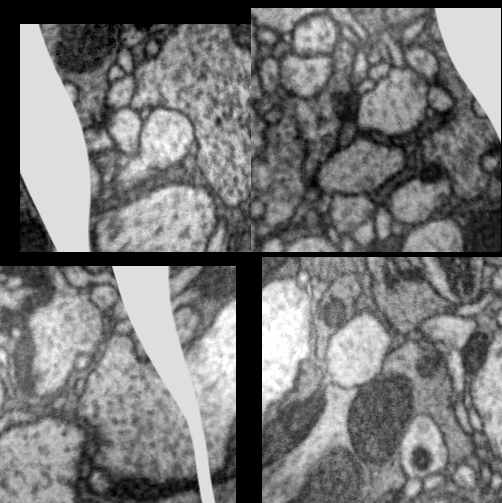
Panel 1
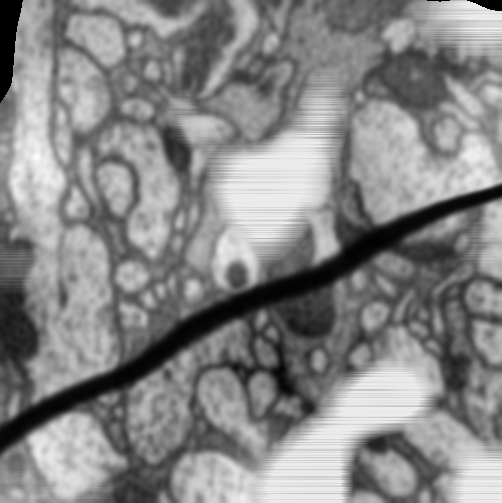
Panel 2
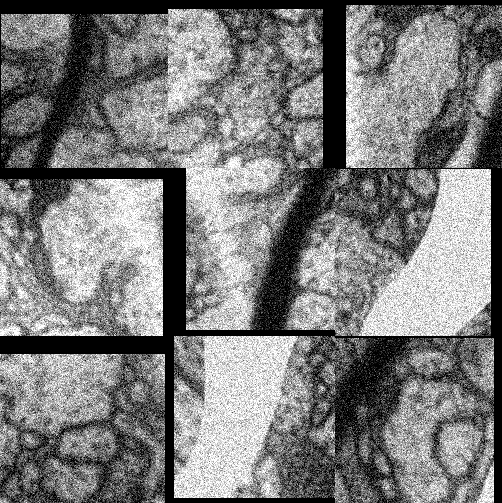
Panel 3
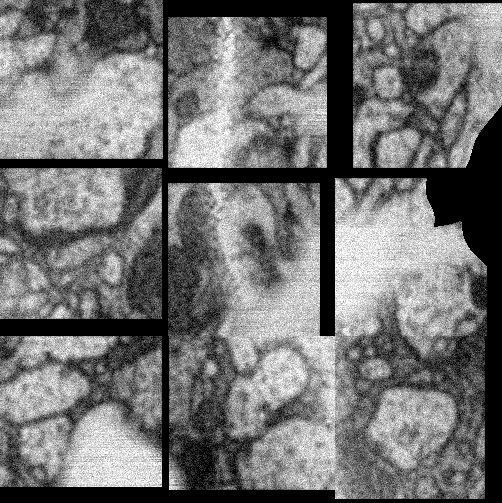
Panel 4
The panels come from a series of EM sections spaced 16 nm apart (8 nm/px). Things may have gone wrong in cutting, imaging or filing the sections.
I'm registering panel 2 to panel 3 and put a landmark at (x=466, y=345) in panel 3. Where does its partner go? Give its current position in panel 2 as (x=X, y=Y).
(x=106, y=89)

